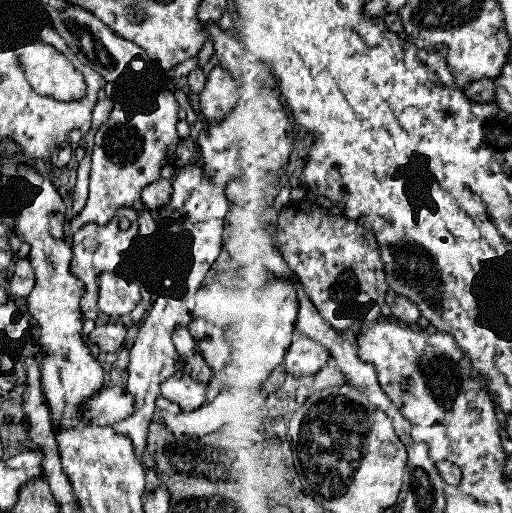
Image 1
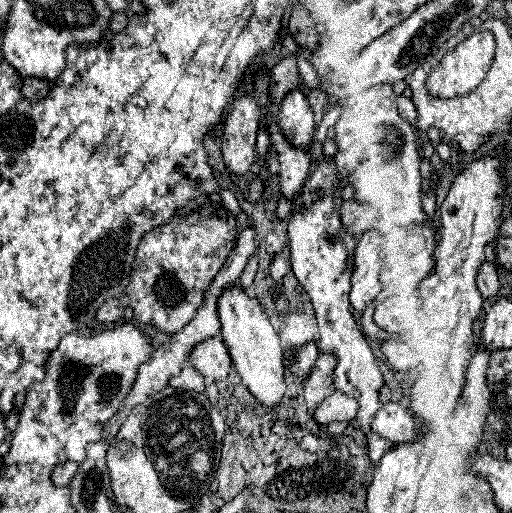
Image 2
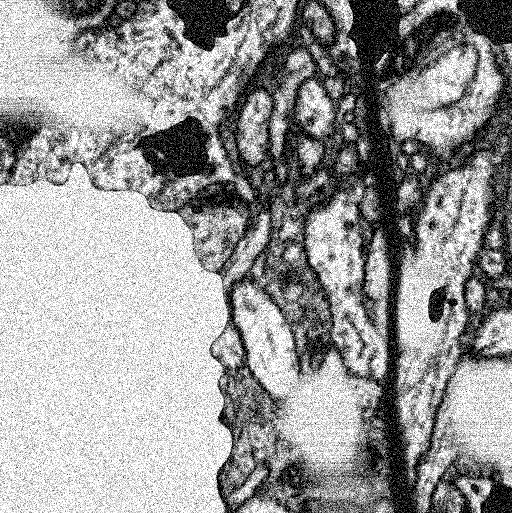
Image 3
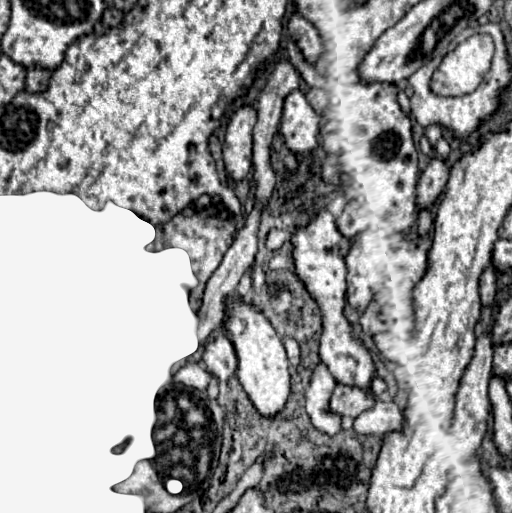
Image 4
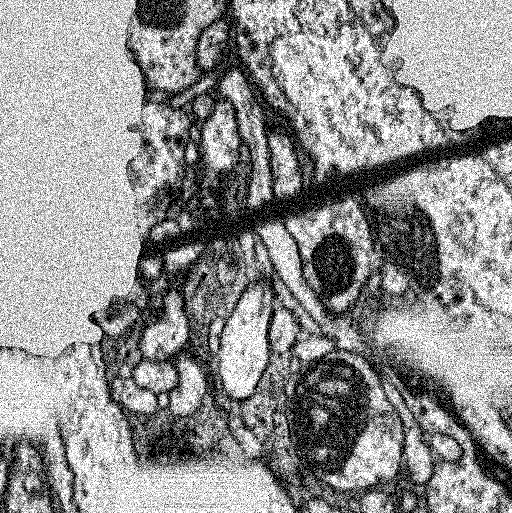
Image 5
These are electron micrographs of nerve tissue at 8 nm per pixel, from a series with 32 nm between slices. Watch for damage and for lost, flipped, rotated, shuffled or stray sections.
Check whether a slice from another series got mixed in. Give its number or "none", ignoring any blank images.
none

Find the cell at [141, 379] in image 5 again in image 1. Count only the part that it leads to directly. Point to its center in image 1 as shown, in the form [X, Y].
[190, 394]

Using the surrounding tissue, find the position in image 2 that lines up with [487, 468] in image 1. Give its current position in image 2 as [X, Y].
[26, 468]

